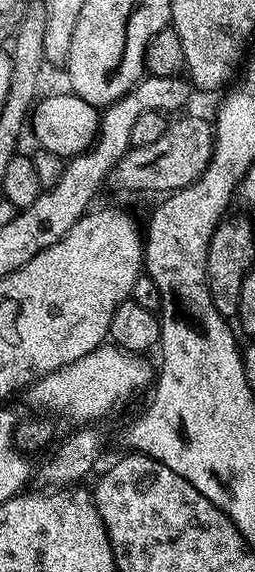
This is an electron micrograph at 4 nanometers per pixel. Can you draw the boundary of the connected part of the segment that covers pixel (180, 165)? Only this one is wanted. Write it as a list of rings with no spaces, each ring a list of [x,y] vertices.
[[[190,114],[175,122],[173,119],[160,140],[127,150],[126,155],[112,168],[108,182],[118,190],[131,190],[134,194],[151,190],[157,196],[165,196],[191,186],[208,168],[213,151],[214,127],[209,117],[206,119]]]

